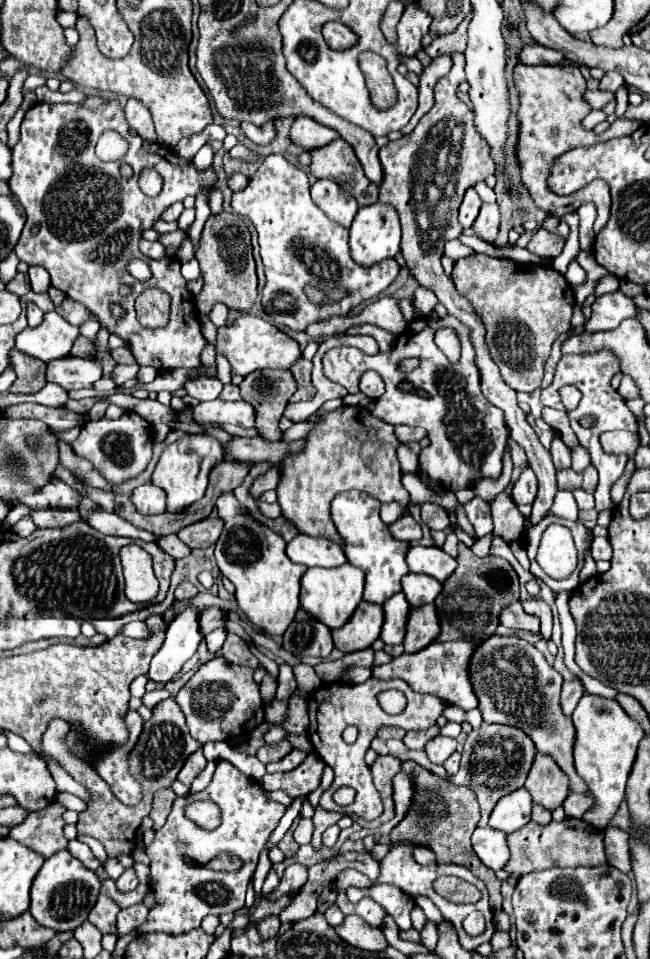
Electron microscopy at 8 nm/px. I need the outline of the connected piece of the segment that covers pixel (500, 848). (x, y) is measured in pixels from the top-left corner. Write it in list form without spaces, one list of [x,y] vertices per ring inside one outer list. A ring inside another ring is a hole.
[[[476,828],[472,834],[472,846],[478,858],[492,870],[504,868],[510,858],[510,850],[506,844],[506,834],[494,828]]]

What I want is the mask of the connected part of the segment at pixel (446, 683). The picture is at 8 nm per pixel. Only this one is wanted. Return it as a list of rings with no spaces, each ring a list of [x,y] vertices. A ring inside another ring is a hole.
[[[458,640],[458,642],[434,642],[428,648],[416,652],[416,654],[402,654],[394,658],[388,664],[372,668],[372,676],[376,678],[400,678],[410,684],[412,690],[418,690],[420,694],[434,694],[436,698],[444,700],[450,706],[458,706],[462,710],[478,708],[478,698],[474,694],[468,664],[482,640]]]

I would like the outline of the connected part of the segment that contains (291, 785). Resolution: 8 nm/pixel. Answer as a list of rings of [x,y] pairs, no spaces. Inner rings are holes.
[[[312,752],[298,768],[294,768],[290,772],[264,774],[260,784],[264,790],[284,790],[292,798],[308,796],[310,792],[314,792],[318,788],[324,766],[326,766],[324,760],[320,760],[320,756],[316,756],[316,752]]]

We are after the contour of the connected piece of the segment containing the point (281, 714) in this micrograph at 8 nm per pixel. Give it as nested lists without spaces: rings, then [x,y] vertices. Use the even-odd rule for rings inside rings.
[[[274,699],[271,705],[265,706],[264,710],[265,720],[276,725],[281,725],[286,718],[287,706],[288,699],[286,700]]]

